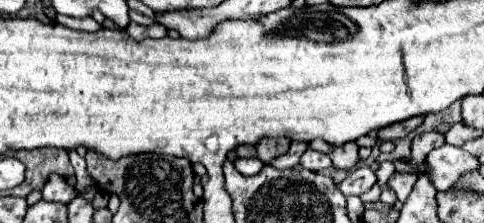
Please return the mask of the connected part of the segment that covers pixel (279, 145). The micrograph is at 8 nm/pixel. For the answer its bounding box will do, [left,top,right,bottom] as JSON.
[257,138,291,164]

